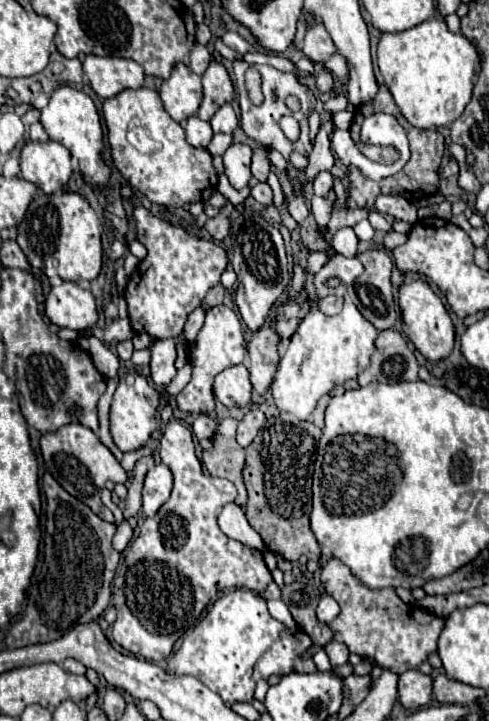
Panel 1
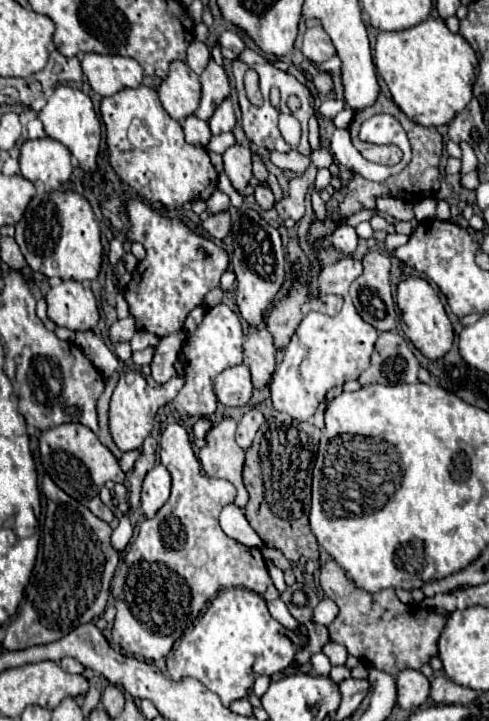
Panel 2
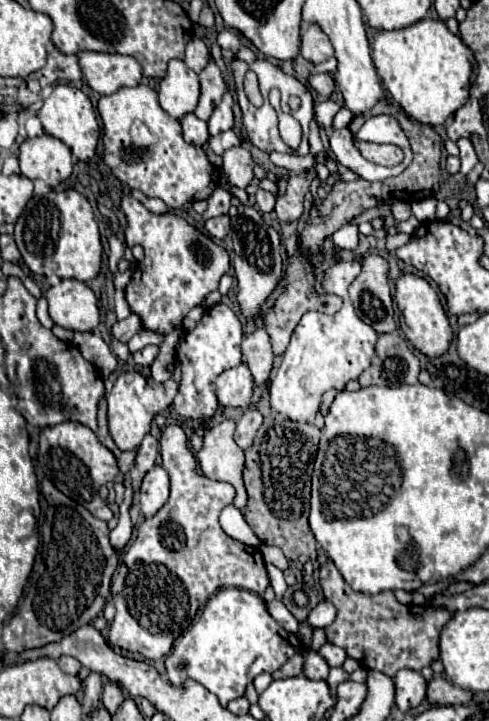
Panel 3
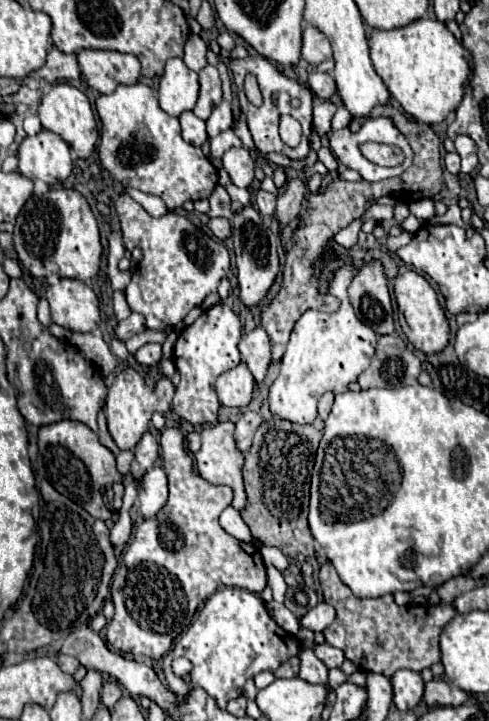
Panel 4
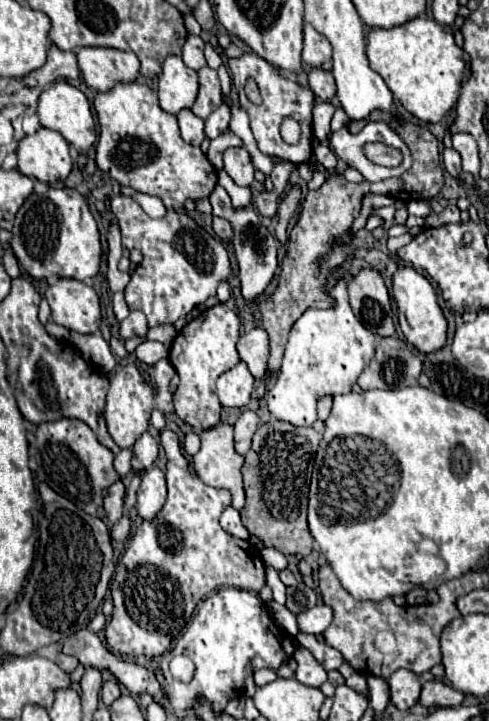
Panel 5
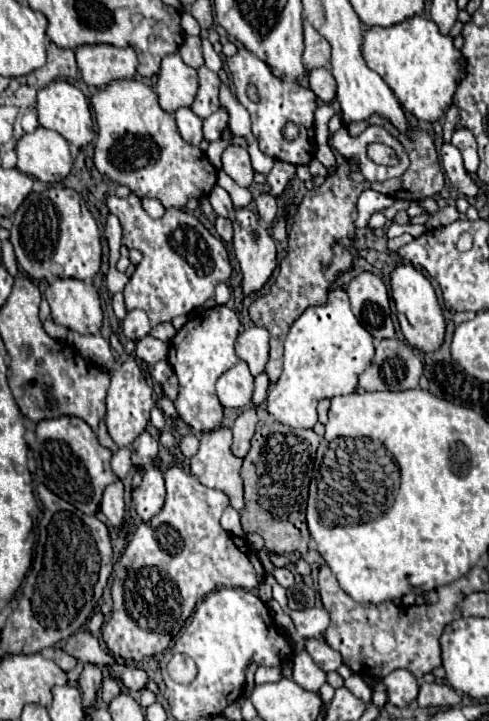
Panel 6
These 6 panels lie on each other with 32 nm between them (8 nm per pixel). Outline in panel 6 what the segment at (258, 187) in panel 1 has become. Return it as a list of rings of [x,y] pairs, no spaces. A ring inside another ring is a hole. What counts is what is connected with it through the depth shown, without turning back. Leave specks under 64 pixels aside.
[[[260,194],[256,200],[256,212],[262,220],[266,220],[268,224],[272,224],[276,220],[276,214],[278,214],[278,202],[276,202],[276,196],[272,194]]]

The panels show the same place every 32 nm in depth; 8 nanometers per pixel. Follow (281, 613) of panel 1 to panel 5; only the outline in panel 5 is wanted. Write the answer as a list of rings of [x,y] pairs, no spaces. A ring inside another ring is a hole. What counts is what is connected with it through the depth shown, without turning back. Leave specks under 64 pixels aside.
[[[270,602],[268,604],[268,610],[272,614],[272,618],[276,620],[276,624],[280,628],[284,628],[288,634],[298,634],[298,626],[296,626],[296,616],[286,608],[286,606],[280,606],[278,602]]]

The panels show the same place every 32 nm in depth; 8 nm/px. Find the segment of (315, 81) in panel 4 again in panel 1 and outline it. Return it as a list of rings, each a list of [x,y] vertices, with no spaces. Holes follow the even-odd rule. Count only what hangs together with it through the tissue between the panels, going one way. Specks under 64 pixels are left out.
[[[320,68],[320,70],[316,72],[316,88],[318,88],[320,92],[332,92],[332,88],[334,88],[334,78],[332,78],[332,74],[330,74],[326,68]]]

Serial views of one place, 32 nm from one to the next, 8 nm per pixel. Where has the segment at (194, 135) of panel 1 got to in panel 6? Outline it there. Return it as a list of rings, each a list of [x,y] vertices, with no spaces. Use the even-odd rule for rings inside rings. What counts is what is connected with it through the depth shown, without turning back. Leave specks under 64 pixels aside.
[[[180,108],[176,114],[176,124],[178,124],[178,130],[180,130],[180,136],[192,144],[192,146],[198,146],[202,142],[202,120],[190,110],[190,108]]]

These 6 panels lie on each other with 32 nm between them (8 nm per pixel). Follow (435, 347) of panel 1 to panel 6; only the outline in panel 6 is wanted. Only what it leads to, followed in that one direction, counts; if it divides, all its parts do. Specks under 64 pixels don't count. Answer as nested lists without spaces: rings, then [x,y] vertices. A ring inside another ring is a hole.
[[[410,264],[396,266],[396,270],[392,272],[390,278],[392,278],[392,298],[396,302],[396,315],[407,343],[422,352],[438,350],[444,342],[446,320],[442,316],[442,310],[438,306],[436,292],[434,292],[430,280]]]

